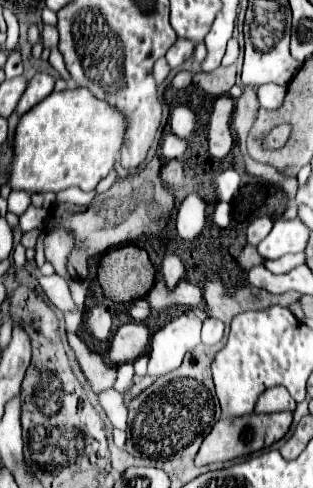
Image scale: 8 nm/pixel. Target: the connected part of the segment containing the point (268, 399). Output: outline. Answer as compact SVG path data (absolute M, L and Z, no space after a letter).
M273 386L259 396L255 412L279 412L279 410L295 410L295 400L283 386Z

